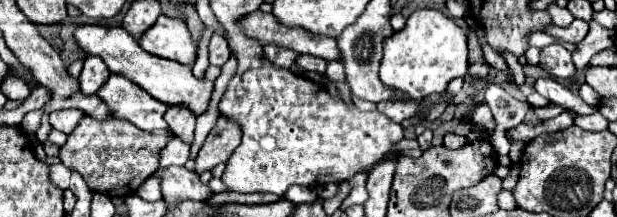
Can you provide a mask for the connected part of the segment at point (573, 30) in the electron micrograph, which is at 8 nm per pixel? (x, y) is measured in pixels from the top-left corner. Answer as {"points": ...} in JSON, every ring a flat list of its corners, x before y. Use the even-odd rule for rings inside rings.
{"points":[[576,19,570,27,566,27,566,29,558,29,558,27,548,27,548,31,546,33,550,33,552,37,558,37,560,41,570,41,570,43,580,43,582,39,584,39,584,35,588,33,588,23,584,23,584,21,580,21,580,19]]}

